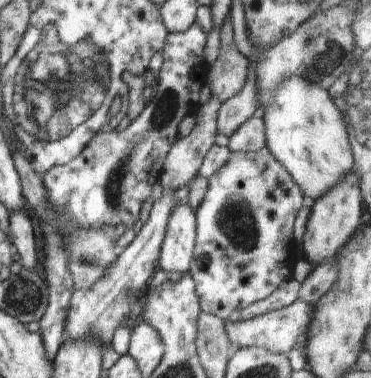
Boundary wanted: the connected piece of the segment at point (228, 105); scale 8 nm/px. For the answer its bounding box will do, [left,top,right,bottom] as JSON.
[217,61,260,136]

